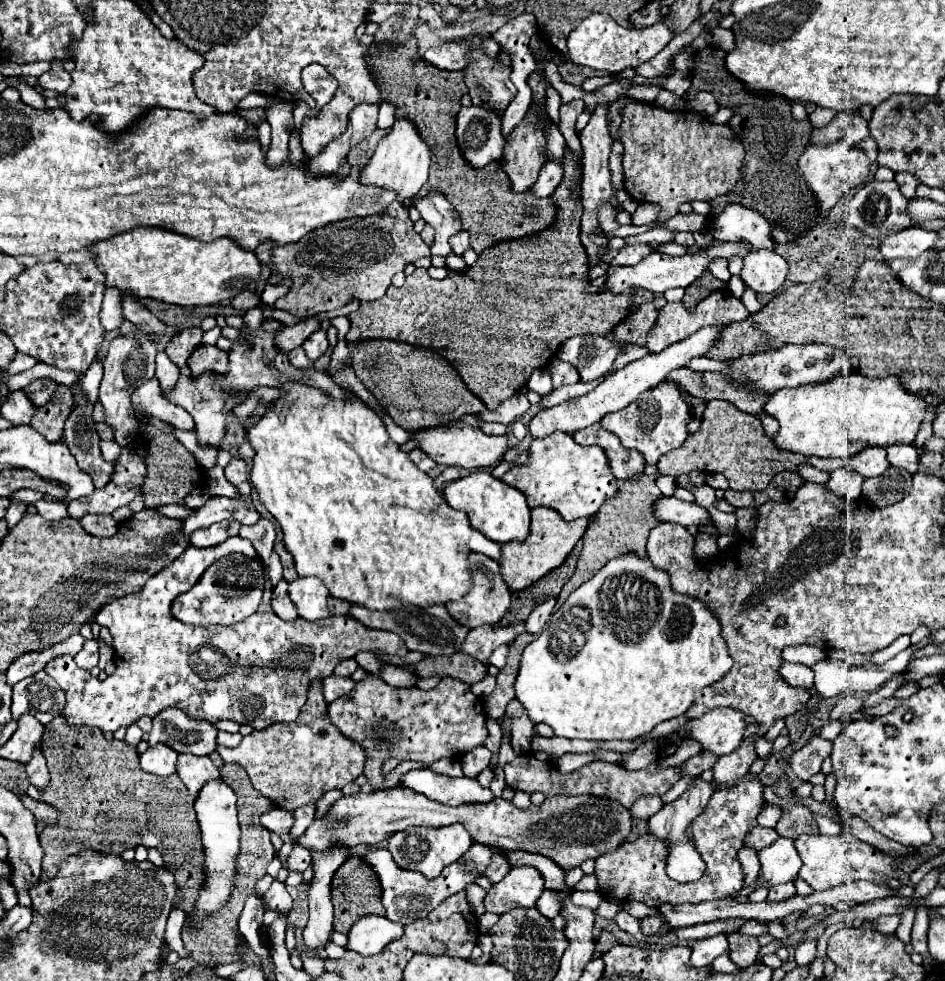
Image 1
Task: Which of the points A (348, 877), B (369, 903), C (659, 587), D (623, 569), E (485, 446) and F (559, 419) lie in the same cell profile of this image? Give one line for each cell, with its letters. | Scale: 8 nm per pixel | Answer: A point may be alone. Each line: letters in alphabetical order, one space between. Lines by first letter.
A B
C D
E
F

